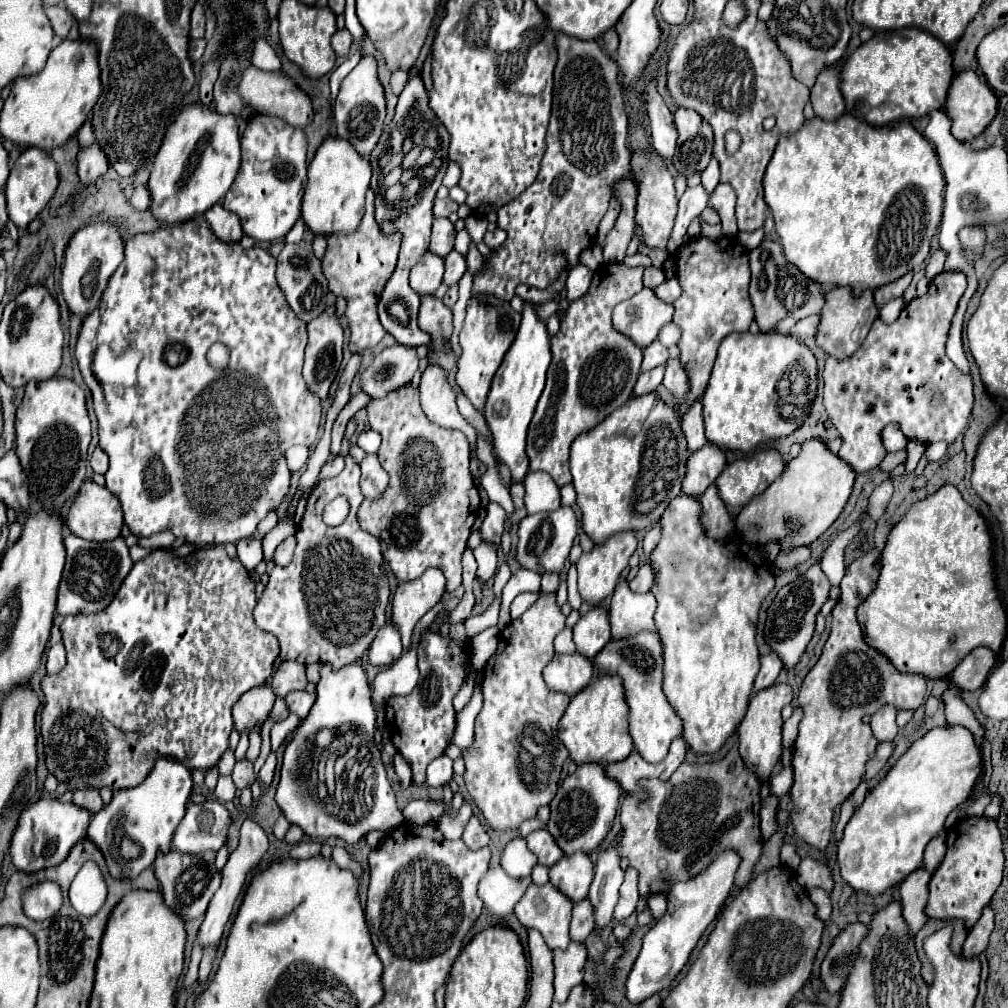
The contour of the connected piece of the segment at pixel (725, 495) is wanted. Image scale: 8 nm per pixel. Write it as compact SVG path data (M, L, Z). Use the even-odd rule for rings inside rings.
M777 449L759 451L749 459L729 463L717 477L717 489L725 505L743 507L753 497L761 495L785 469Z

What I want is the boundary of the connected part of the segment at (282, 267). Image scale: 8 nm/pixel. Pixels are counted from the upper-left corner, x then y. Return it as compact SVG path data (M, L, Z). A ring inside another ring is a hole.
M307 241L295 243L295 245L285 245L281 255L277 257L277 283L281 291L285 293L287 303L295 311L295 315L309 323L313 317L323 313L325 309L325 295L327 295L327 279L321 271L321 261L313 255L313 249Z

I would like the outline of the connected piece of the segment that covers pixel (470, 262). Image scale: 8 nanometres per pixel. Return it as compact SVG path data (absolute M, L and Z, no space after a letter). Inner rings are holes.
M475 243L469 245L469 255L467 255L467 269L471 273L477 273L483 269L483 255L479 253L479 249L475 247Z

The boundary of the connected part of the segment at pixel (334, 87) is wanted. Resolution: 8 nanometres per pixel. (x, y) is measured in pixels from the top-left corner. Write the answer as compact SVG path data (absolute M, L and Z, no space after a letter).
M355 53L355 55L351 55L345 63L341 63L333 73L331 73L331 105L335 103L335 99L337 99L337 93L339 93L339 83L343 81L343 77L359 63L359 59L361 59L361 53Z

